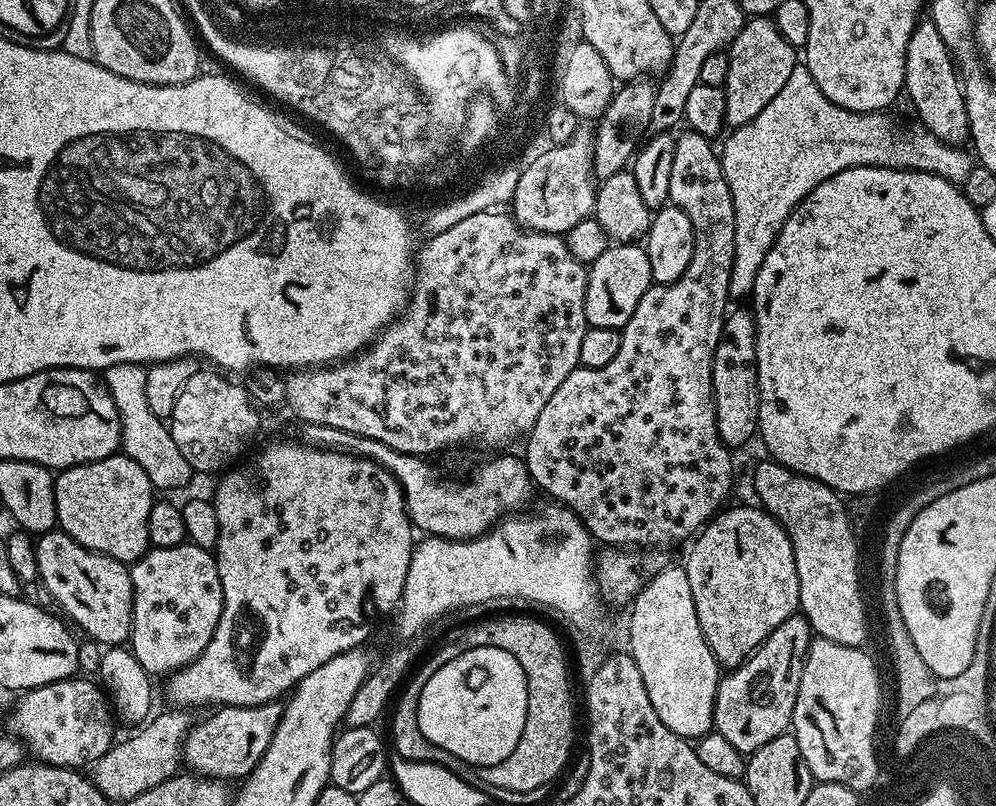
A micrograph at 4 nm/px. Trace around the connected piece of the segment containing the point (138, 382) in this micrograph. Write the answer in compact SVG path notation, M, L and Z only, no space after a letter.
M122 362L118 366L103 369L102 383L108 387L114 406L118 406L120 415L120 448L123 455L129 456L150 478L153 489L184 488L194 478L190 462L171 437L169 425L150 410L146 403L146 374L148 368L142 364Z

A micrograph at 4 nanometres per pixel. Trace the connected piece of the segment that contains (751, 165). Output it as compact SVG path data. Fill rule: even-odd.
M797 63L796 69L790 74L790 79L786 81L786 86L782 86L782 90L778 90L778 94L774 94L771 102L766 102L766 110L762 110L762 114L758 114L758 118L754 118L750 122L746 122L740 128L733 128L727 133L728 141L724 144L724 152L719 153L720 165L724 171L726 182L730 186L730 194L734 198L734 266L730 274L730 286L728 287L729 297L733 301L751 297L752 287L754 286L754 278L758 278L758 269L761 268L762 262L766 262L766 254L770 250L770 246L774 246L774 242L778 238L778 234L782 230L784 223L788 221L788 215L804 201L818 186L822 186L822 182L826 182L830 178L834 178L834 174L842 174L842 170L847 168L905 168L908 172L925 172L926 174L934 174L938 178L946 178L946 182L957 186L963 186L966 182L966 174L970 174L970 170L974 167L973 157L970 155L967 147L958 144L947 144L938 138L934 138L934 134L930 134L922 126L916 126L911 132L908 128L899 128L892 120L874 120L871 115L862 112L851 112L843 109L842 106L835 105L829 100L818 88L818 84L814 80L810 70L807 69L805 63Z

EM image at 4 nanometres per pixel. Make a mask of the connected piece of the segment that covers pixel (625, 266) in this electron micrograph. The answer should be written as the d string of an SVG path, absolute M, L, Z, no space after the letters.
M613 243L596 259L588 268L588 281L586 282L586 318L593 328L619 328L623 329L626 322L630 322L630 314L634 314L634 309L638 302L642 302L642 294L653 285L650 274L650 258L647 247L635 244Z

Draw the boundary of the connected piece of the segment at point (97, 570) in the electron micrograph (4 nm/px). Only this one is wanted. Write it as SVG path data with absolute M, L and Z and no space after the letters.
M59 530L45 532L36 540L36 557L39 583L53 596L59 611L73 625L80 624L85 637L101 646L120 644L123 640L125 643L131 637L132 573L129 565L90 550Z

